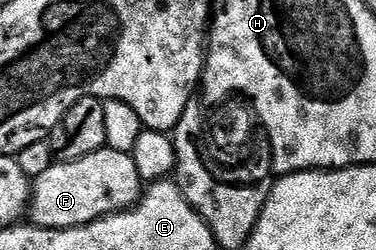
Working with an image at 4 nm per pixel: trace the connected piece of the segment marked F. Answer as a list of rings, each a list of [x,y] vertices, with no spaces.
[[[106,147],[83,159],[54,161],[43,175],[32,178],[27,217],[39,229],[74,229],[132,209],[142,192],[133,154]]]

